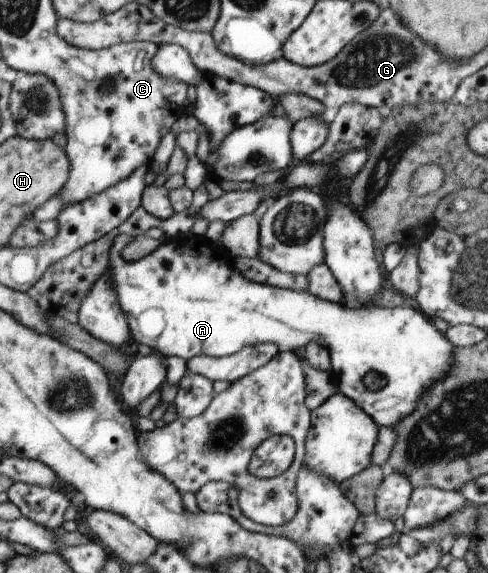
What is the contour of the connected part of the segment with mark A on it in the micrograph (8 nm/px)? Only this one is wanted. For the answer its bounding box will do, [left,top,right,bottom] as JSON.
[109,235,454,427]

